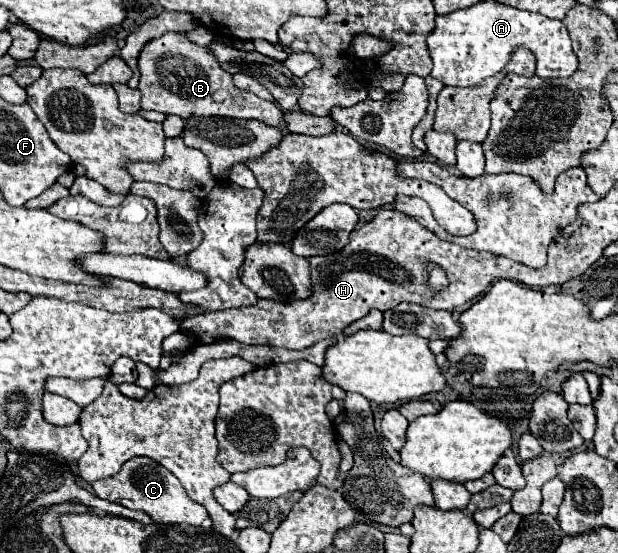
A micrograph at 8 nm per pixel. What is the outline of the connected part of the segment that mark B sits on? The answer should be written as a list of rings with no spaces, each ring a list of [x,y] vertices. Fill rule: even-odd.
[[[168,32],[162,38],[148,42],[138,58],[138,68],[142,74],[138,86],[142,92],[142,110],[156,110],[166,116],[174,114],[184,120],[194,116],[260,120],[284,130],[284,114],[274,102],[266,102],[256,94],[238,90],[232,82],[232,74],[222,70],[212,50],[190,42],[184,34]]]

